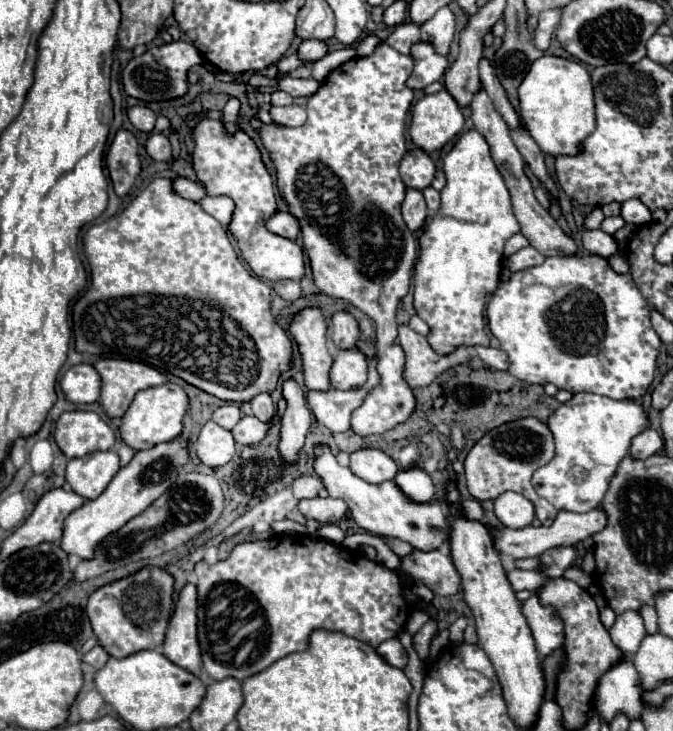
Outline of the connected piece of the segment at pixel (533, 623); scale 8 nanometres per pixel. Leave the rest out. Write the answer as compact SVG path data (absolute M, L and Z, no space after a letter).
M532 593L522 603L522 613L532 629L536 651L540 657L550 655L554 649L562 647L564 641L564 623L558 617L558 611L550 605L542 605L538 599L538 593Z

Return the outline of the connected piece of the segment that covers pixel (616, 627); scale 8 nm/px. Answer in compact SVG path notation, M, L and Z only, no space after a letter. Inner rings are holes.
M632 609L620 613L610 629L610 637L614 645L628 655L634 655L638 651L638 645L644 639L644 635L646 635L646 627L642 623L642 617L638 611Z

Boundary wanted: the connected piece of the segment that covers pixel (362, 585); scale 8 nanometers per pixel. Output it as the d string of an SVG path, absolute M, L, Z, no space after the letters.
M274 535L266 541L244 541L216 565L198 561L194 573L198 577L198 643L202 665L216 681L226 677L242 681L294 651L304 651L312 629L342 631L378 647L382 641L396 637L408 619L396 571L368 561L362 551L352 551L324 539Z

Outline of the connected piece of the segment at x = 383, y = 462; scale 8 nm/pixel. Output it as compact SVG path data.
M360 449L350 455L350 471L368 483L384 483L398 473L396 461L378 449Z

